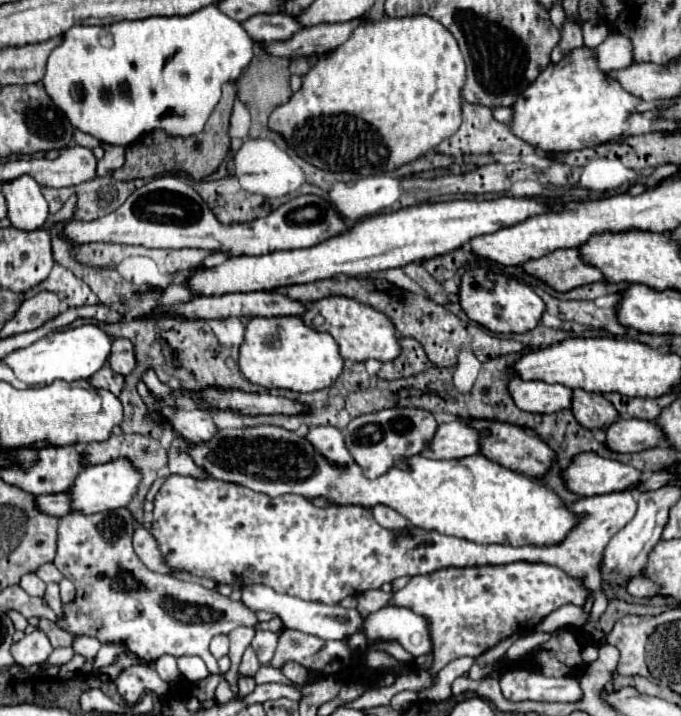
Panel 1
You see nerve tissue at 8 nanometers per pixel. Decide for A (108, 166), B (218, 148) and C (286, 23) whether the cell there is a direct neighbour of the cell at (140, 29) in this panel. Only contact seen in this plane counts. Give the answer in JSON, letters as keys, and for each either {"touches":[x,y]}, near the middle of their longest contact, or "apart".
{"A":{"touches":[114,145]},"B":{"touches":[188,135]},"C":{"touches":[246,31]}}

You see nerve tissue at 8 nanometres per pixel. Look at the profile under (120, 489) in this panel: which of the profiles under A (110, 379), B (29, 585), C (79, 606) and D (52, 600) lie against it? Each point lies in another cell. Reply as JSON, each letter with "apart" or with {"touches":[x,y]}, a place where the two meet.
{"A":"apart","B":"apart","C":{"touches":[102,511]},"D":"apart"}

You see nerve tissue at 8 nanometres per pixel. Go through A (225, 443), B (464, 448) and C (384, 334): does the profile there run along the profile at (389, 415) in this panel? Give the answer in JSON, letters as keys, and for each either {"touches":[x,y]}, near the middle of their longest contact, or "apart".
{"A":{"touches":[387,470]},"B":{"touches":[431,440]},"C":"apart"}

